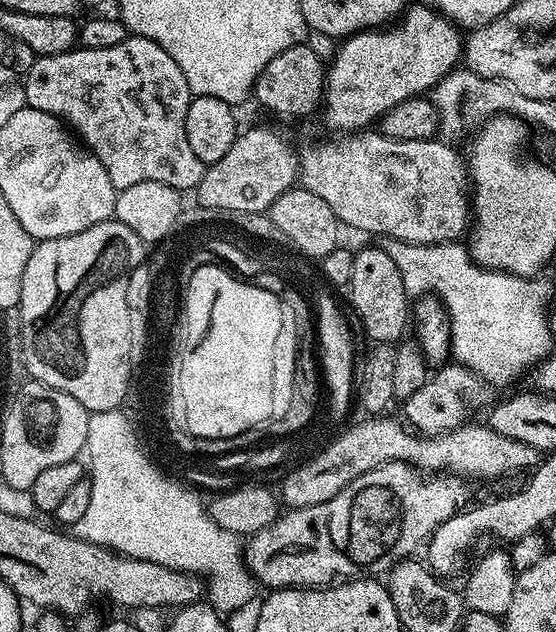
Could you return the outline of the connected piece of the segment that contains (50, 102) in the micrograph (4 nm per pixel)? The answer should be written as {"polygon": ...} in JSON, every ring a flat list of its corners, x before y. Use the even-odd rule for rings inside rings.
{"polygon":[[127,36,115,48,74,48,58,54,42,54,23,75,25,104,61,119,66,127,103,164,114,190,126,190,143,180,159,180,182,192,196,191,205,175,206,163,195,156,187,140,189,85,179,64,157,42]]}

